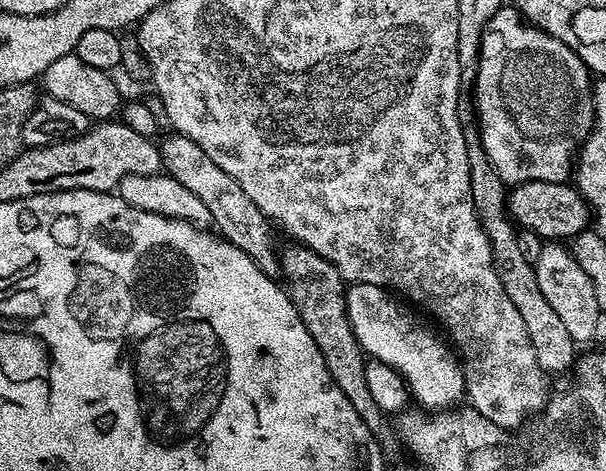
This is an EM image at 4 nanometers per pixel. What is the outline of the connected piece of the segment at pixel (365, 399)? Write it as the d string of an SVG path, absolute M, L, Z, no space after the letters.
M288 246L292 247L286 248L285 251L283 248L279 252L280 275L286 284L292 304L298 309L298 317L302 317L306 333L314 337L314 345L318 345L318 353L322 353L322 361L326 361L326 369L334 385L342 389L346 401L354 405L358 417L362 418L363 424L370 429L377 442L386 443L390 437L393 438L394 429L389 422L387 425L385 412L378 409L374 397L370 394L370 388L366 385L364 376L366 356L358 345L358 337L354 337L354 329L346 313L345 281L338 273L338 269L334 269L334 265L326 261L326 257L314 253L309 247Z

